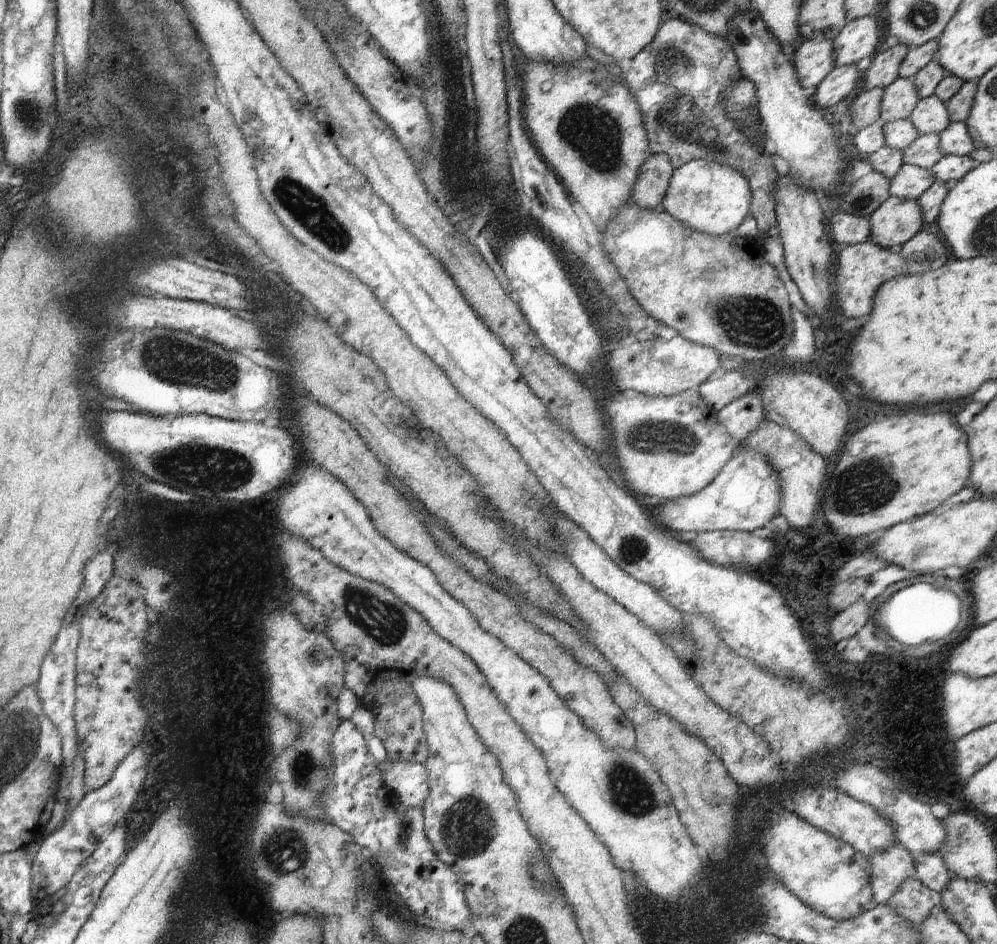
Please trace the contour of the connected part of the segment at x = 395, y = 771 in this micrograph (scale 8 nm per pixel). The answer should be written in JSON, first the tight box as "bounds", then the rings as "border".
{"bounds":[377,758,429,809],"border":[[[388,758],[377,764],[377,768],[404,809],[423,806],[429,793],[427,770],[423,764],[391,761]]]}

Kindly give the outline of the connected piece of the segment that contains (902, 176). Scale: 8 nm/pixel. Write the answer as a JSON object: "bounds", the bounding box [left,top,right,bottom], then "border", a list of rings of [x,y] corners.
{"bounds":[889,164,935,200],"border":[[[903,164],[898,174],[890,179],[889,193],[892,197],[918,200],[935,180],[930,169]]]}

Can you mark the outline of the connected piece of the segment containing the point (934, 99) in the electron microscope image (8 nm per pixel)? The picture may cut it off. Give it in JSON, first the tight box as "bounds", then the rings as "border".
{"bounds":[908,95,951,135],"border":[[[936,95],[920,99],[908,119],[921,135],[938,135],[951,123],[946,104]]]}

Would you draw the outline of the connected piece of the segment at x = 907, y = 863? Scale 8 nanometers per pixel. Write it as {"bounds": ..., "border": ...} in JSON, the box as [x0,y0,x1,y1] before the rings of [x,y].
{"bounds":[868,844,915,905],"border":[[[900,844],[892,845],[890,848],[887,848],[883,851],[876,851],[870,858],[868,858],[869,863],[869,873],[870,877],[870,886],[872,891],[872,896],[878,905],[886,905],[888,899],[895,893],[896,889],[899,889],[899,886],[908,879],[915,878],[915,864],[913,862],[913,854],[902,847]]]}

